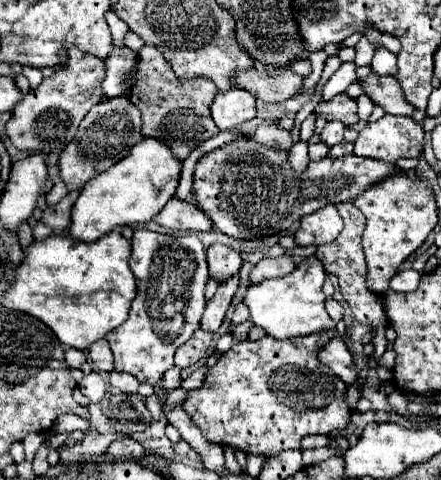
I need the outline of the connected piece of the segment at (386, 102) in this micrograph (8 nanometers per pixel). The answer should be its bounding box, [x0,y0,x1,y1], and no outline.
[364,74,416,116]

